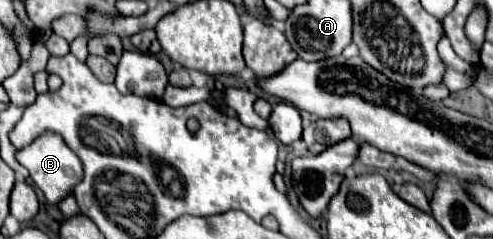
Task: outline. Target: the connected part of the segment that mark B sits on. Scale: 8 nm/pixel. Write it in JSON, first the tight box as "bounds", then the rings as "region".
{"bounds":[16,132,84,206],"region":[[[44,132],[30,146],[18,150],[16,160],[30,172],[30,178],[44,192],[48,204],[54,204],[54,206],[60,200],[64,200],[68,194],[72,194],[74,186],[78,182],[82,182],[82,178],[84,178],[80,158],[68,148],[64,138],[60,138],[60,134],[54,134],[54,132]]]}

